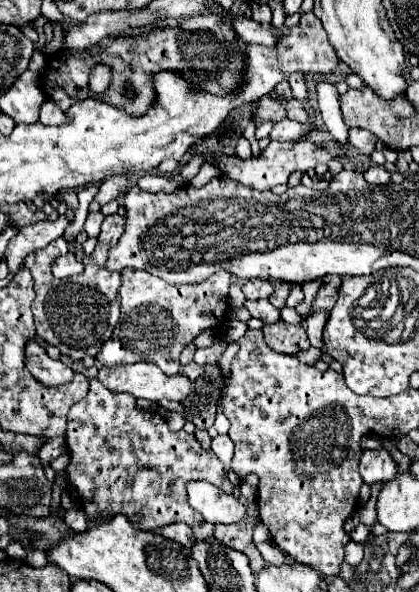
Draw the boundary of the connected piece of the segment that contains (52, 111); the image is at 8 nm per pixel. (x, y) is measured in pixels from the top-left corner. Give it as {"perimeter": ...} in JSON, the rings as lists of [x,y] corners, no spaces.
{"perimeter":[[[45,102],[43,104],[43,108],[41,108],[41,118],[39,118],[39,122],[41,124],[47,124],[47,126],[59,126],[59,124],[65,124],[69,118],[67,118],[67,114],[63,112],[63,110],[59,110],[53,102]]]}

